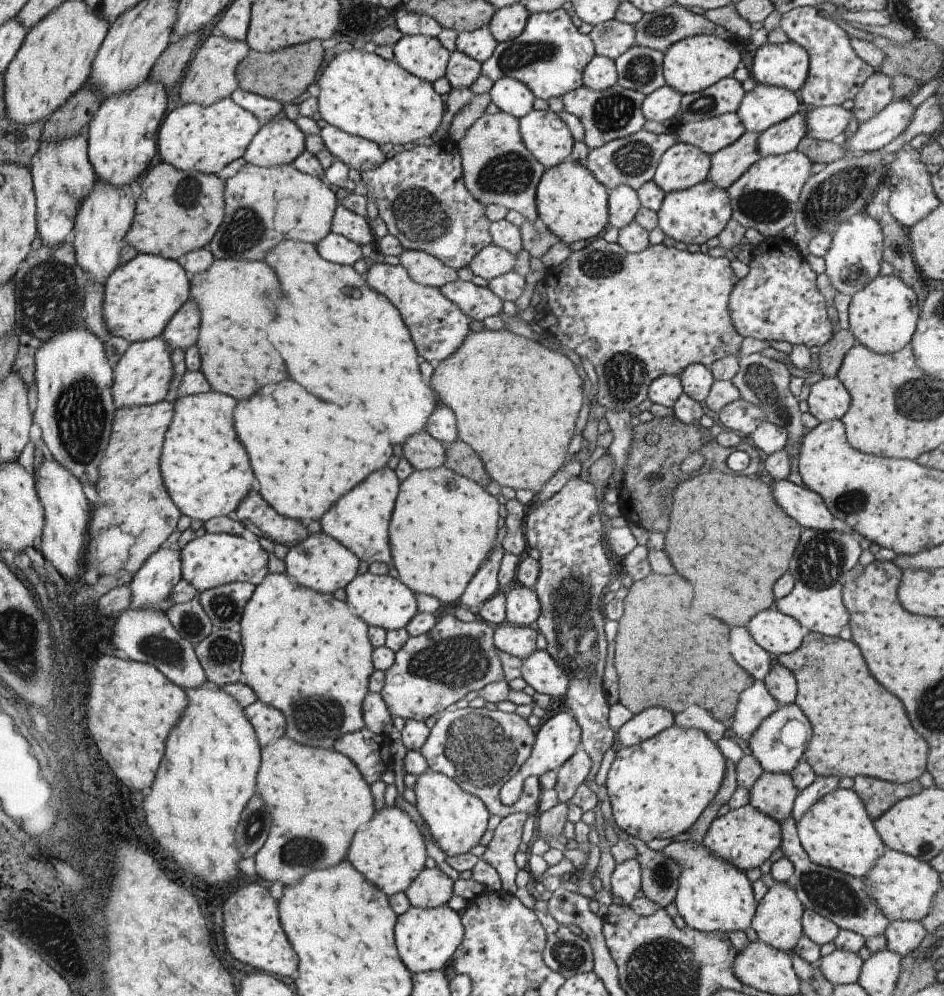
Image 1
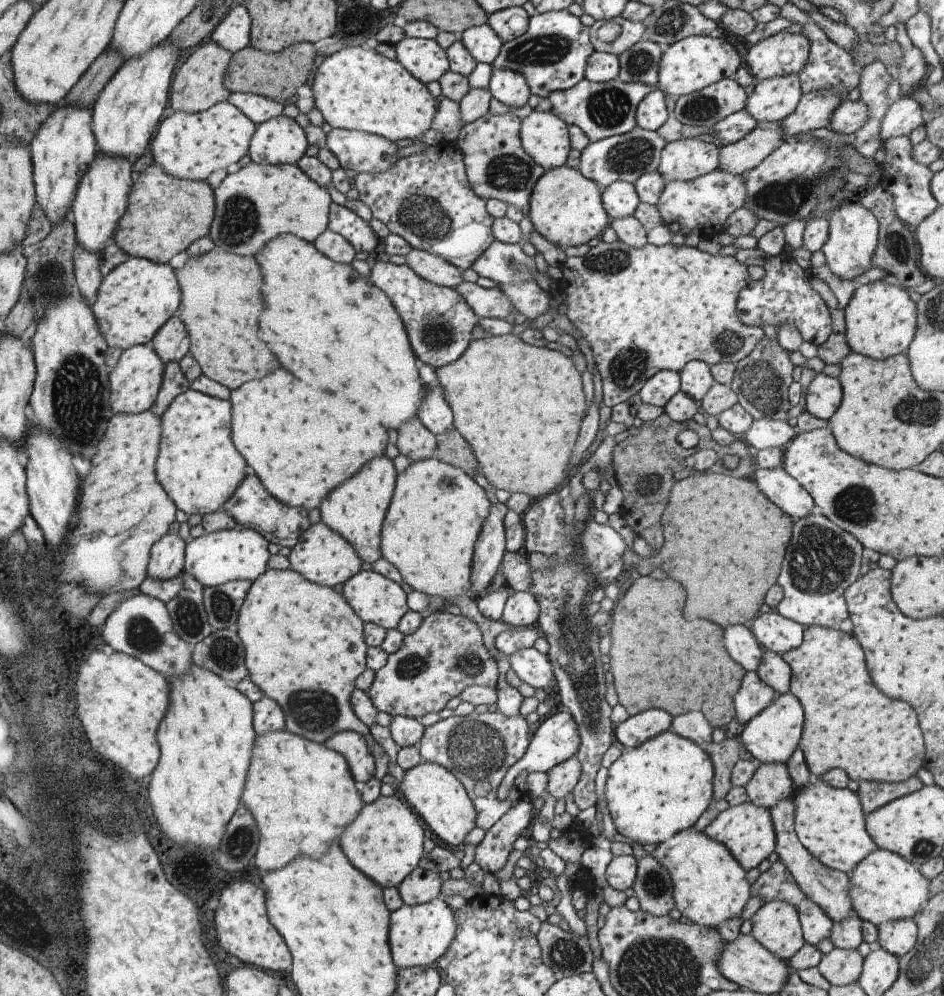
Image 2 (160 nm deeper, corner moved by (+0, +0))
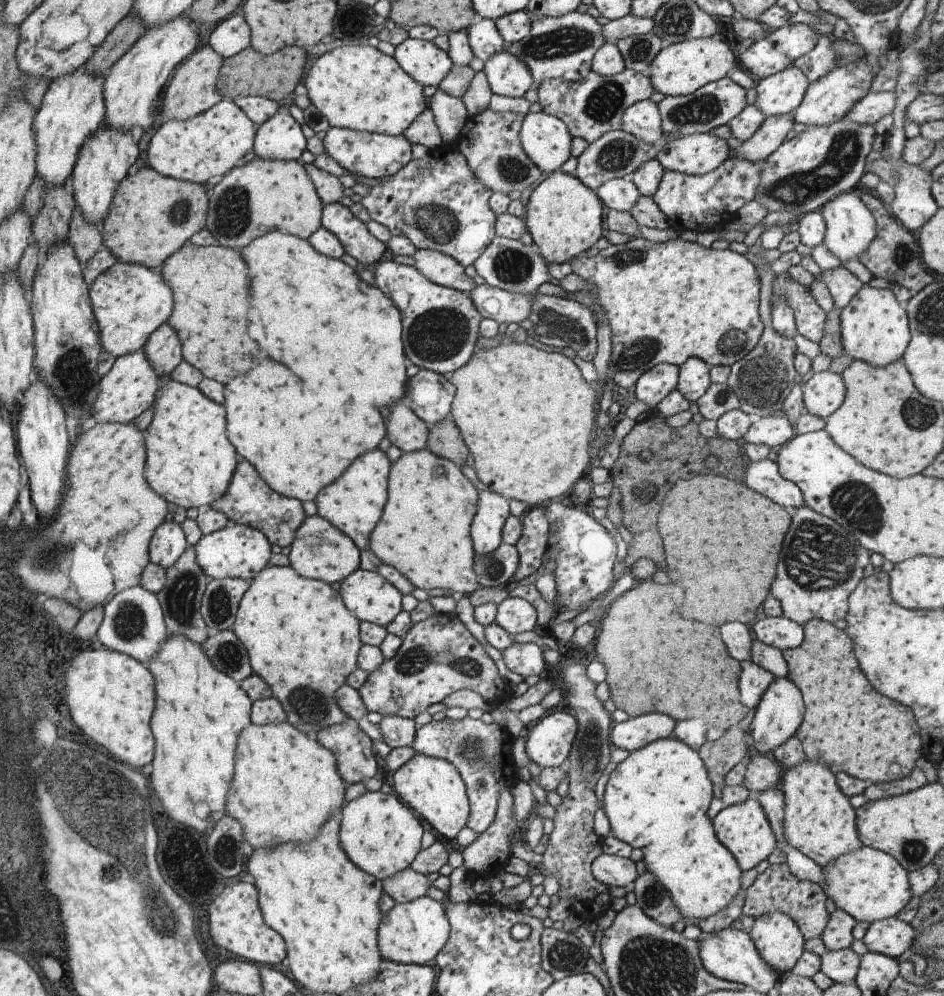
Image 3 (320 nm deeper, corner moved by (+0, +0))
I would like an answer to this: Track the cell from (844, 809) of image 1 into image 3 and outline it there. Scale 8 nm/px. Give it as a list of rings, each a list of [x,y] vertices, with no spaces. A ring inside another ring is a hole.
[[[805,758],[800,764],[783,770],[779,786],[785,796],[783,831],[790,847],[823,867],[863,845],[858,834],[855,809],[826,763]]]

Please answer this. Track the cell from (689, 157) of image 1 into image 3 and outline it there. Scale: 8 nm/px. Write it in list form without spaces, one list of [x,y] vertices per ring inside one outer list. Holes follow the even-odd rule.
[[[694,133],[668,140],[655,158],[666,171],[703,175],[718,168],[731,152],[723,138],[712,133]]]

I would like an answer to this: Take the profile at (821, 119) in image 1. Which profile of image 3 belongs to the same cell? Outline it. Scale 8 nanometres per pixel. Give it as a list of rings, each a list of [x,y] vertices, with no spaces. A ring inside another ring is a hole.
[[[892,91],[870,92],[861,98],[848,111],[844,119],[850,119],[863,125],[873,125],[886,114],[892,114],[897,103],[897,96]]]

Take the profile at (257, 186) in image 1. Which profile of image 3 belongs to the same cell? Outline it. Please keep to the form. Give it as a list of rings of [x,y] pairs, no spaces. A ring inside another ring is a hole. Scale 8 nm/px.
[[[255,157],[243,166],[235,166],[210,188],[211,208],[206,228],[217,244],[234,248],[248,246],[250,240],[270,231],[292,233],[308,240],[323,226],[324,204],[304,164],[297,160],[268,160]]]

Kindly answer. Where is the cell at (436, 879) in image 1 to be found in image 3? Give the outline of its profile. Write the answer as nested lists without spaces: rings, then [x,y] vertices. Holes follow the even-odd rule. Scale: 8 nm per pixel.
[[[405,868],[382,881],[383,894],[392,897],[395,904],[407,903],[427,895],[432,882],[426,875]]]

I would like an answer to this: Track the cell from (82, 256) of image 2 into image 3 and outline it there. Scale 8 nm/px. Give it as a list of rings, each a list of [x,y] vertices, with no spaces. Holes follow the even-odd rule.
[[[78,206],[74,208],[74,212],[71,214],[66,241],[75,249],[75,255],[81,263],[90,260],[103,246],[100,227],[88,222]]]

